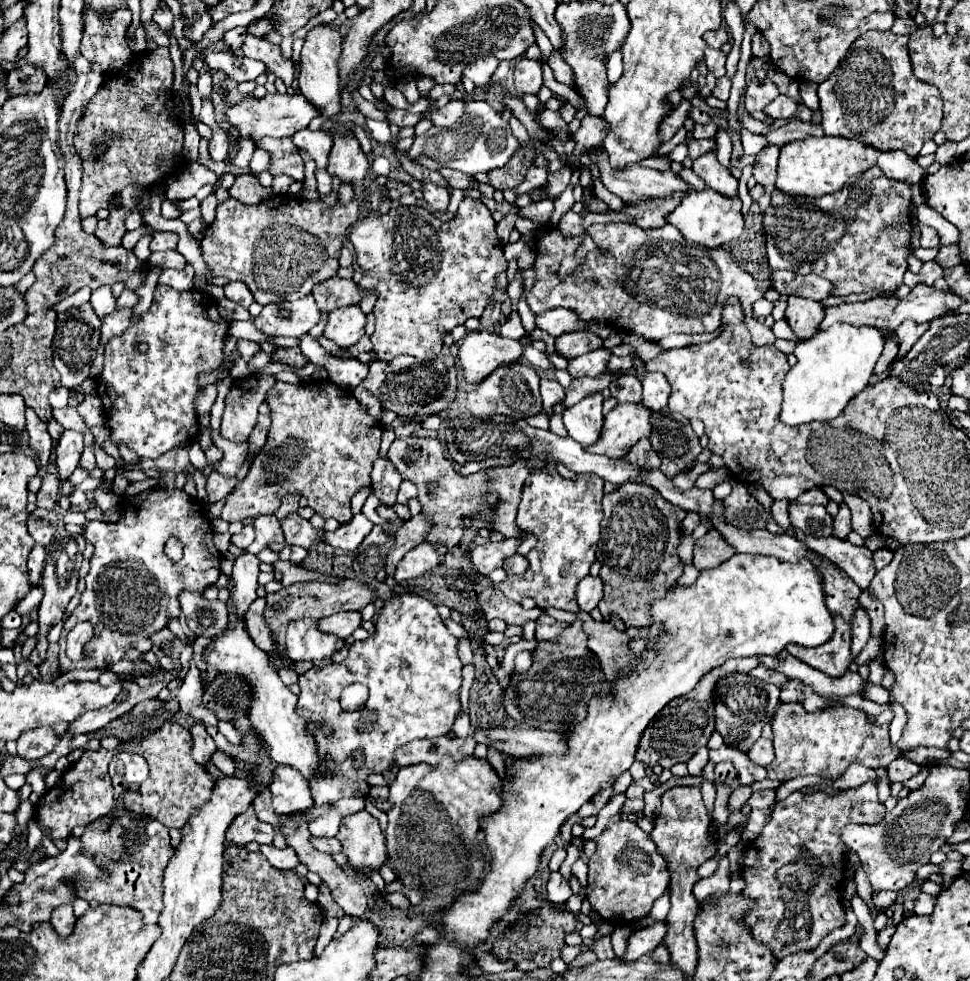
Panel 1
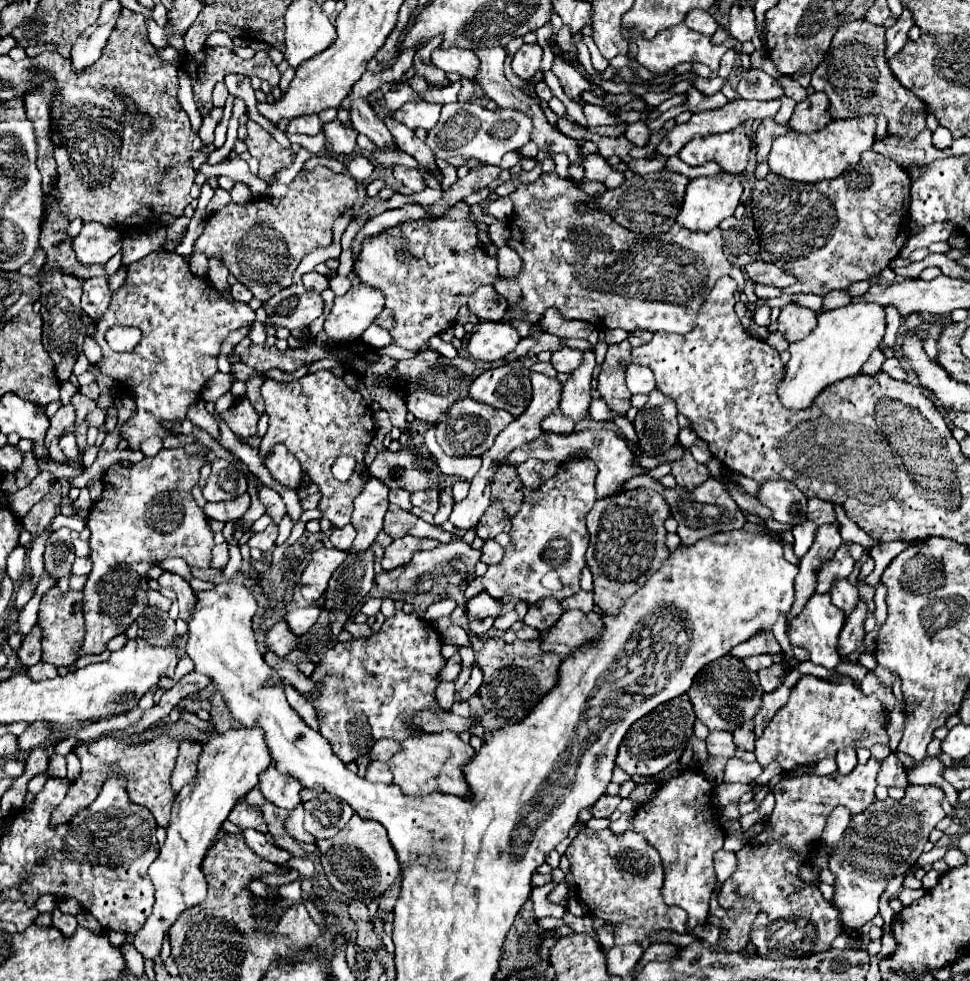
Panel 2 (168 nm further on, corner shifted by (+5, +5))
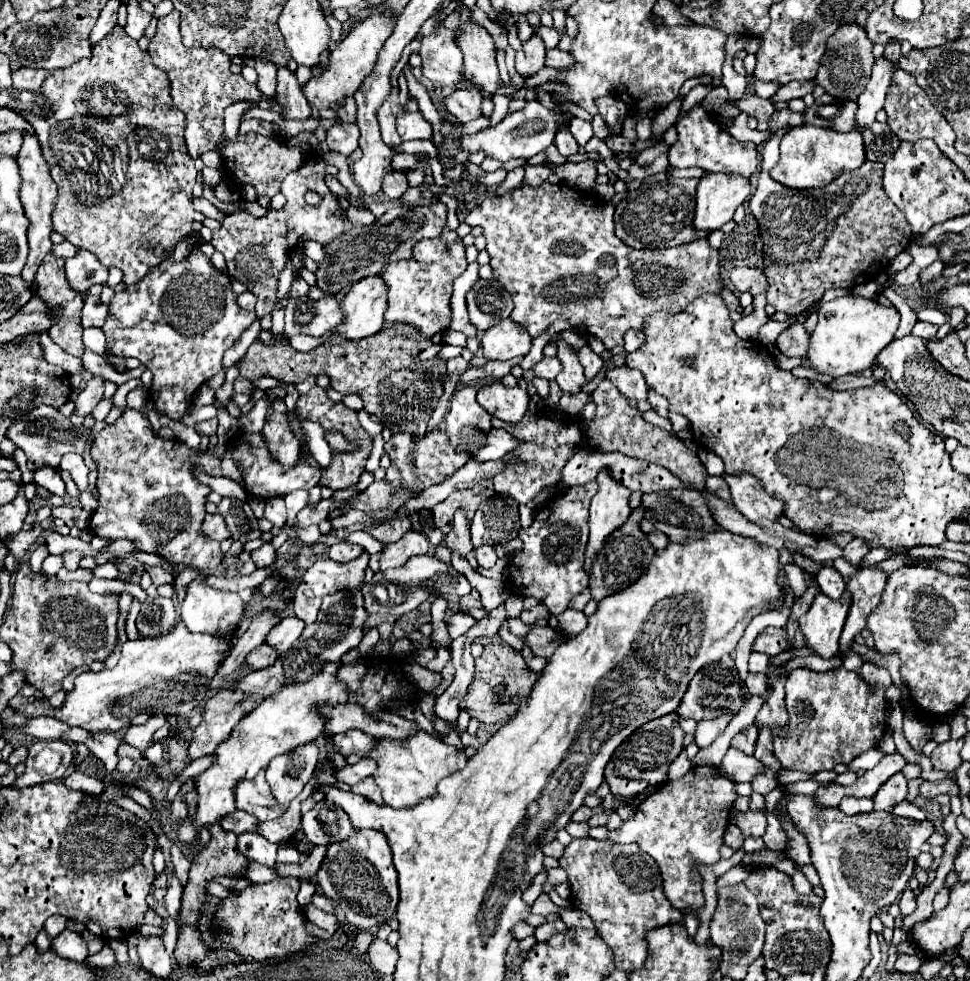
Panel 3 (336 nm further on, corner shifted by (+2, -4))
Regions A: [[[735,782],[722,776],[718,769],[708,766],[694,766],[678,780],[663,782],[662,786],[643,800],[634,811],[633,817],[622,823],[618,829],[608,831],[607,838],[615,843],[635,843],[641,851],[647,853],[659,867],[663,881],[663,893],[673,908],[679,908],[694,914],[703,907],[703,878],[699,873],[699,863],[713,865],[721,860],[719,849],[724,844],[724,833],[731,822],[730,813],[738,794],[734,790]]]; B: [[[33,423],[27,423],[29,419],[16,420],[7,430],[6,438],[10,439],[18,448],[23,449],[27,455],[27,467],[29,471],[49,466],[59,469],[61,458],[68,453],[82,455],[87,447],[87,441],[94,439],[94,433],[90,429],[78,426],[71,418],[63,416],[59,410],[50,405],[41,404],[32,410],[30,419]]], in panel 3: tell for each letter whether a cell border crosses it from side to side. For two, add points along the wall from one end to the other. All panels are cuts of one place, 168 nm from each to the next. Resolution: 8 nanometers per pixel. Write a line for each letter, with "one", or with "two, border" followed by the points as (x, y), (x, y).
A: one
B: one

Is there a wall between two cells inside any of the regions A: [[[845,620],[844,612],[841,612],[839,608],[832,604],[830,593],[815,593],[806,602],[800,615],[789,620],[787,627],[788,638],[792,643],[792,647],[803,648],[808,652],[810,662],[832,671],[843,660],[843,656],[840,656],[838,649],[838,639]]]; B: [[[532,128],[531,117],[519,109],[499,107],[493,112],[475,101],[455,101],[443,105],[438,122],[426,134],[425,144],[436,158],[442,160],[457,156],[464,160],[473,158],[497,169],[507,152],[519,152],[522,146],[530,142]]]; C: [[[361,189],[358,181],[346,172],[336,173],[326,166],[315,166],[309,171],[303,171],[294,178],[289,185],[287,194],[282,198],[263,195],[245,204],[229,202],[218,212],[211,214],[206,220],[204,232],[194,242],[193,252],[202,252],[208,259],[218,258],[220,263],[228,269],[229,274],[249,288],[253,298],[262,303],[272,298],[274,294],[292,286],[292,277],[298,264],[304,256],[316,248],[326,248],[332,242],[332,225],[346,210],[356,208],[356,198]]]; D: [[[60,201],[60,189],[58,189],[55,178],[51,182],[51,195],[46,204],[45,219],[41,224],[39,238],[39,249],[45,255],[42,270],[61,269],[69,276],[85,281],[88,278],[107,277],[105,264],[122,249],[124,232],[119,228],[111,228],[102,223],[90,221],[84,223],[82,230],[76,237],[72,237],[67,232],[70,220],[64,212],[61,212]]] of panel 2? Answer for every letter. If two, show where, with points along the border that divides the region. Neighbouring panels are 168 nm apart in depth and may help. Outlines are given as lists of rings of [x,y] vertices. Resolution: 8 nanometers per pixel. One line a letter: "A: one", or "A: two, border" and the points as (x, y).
A: one
B: one
C: one
D: two, border (73, 237), (72, 250), (81, 263), (104, 265)

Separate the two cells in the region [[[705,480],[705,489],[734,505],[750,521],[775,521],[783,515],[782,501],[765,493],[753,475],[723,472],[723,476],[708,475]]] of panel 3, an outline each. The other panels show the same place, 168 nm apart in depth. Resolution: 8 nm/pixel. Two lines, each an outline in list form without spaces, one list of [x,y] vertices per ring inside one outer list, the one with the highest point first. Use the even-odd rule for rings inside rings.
[[[723,472],[722,477],[729,486],[734,507],[748,520],[775,521],[778,516],[783,515],[782,501],[765,493],[762,485],[753,475]]]
[[[710,476],[706,477],[705,489],[707,489],[710,493],[714,493],[720,499],[727,501],[729,505],[733,505],[733,499],[731,499],[731,492],[729,492],[729,486],[723,477],[720,476]]]

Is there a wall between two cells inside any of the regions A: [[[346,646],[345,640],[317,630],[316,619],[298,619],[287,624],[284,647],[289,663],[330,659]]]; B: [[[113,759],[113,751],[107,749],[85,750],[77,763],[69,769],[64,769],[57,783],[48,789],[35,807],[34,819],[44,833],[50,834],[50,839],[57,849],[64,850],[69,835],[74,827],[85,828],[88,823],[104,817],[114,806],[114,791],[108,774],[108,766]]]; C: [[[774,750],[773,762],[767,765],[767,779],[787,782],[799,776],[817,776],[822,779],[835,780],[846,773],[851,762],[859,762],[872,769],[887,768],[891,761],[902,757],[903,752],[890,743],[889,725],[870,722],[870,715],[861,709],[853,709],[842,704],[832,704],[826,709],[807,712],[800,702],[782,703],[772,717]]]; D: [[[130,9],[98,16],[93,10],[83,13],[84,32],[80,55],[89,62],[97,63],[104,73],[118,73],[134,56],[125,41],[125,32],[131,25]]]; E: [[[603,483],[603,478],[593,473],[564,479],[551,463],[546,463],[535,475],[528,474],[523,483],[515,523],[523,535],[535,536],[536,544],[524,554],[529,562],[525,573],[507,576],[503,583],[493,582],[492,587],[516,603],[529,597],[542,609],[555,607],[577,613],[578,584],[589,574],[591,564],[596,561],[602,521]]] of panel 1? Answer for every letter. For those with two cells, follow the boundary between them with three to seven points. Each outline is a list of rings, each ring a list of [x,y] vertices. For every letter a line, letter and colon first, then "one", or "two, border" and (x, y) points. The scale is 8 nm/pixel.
A: one
B: one
C: one
D: one
E: one

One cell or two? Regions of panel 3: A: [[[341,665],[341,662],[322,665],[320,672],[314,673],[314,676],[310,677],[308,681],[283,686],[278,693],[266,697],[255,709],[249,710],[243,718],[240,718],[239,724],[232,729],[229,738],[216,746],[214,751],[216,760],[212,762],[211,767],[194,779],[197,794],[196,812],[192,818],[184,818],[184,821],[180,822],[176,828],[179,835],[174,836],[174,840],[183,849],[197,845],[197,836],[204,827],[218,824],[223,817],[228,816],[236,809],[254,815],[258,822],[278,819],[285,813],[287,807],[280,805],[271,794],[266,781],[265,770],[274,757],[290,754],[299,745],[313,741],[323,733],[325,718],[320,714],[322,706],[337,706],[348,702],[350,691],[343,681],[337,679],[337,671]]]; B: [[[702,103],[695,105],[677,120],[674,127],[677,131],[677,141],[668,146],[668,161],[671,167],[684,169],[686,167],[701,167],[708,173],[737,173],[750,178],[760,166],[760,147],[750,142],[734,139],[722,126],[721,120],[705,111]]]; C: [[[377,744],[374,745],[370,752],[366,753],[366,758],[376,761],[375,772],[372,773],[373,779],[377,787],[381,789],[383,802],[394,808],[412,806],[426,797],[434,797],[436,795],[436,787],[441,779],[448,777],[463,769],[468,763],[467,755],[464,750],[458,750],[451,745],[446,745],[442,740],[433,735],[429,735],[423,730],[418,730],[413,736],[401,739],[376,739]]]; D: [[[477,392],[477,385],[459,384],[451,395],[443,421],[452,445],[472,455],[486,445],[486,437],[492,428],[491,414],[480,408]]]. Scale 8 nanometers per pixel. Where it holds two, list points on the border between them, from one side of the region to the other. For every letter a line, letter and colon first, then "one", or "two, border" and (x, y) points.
A: two, border (264, 771), (260, 771), (252, 778), (241, 779), (234, 786), (234, 805), (236, 808)
B: one
C: one
D: one

